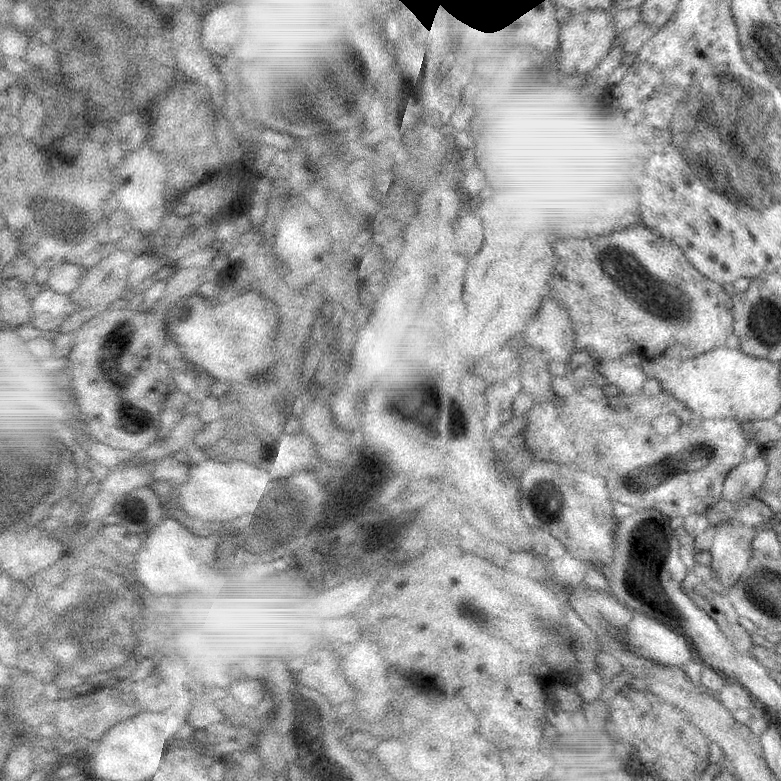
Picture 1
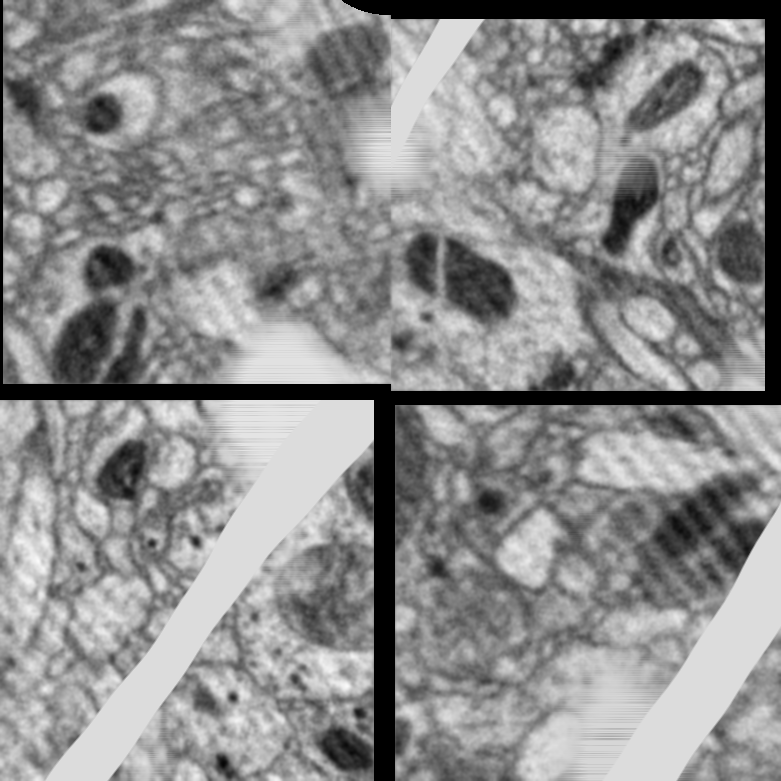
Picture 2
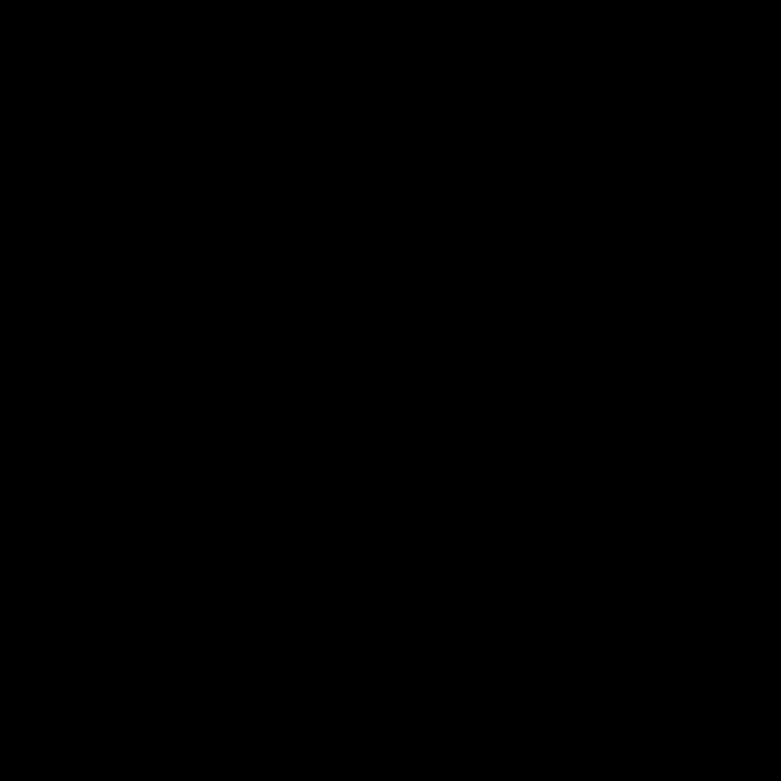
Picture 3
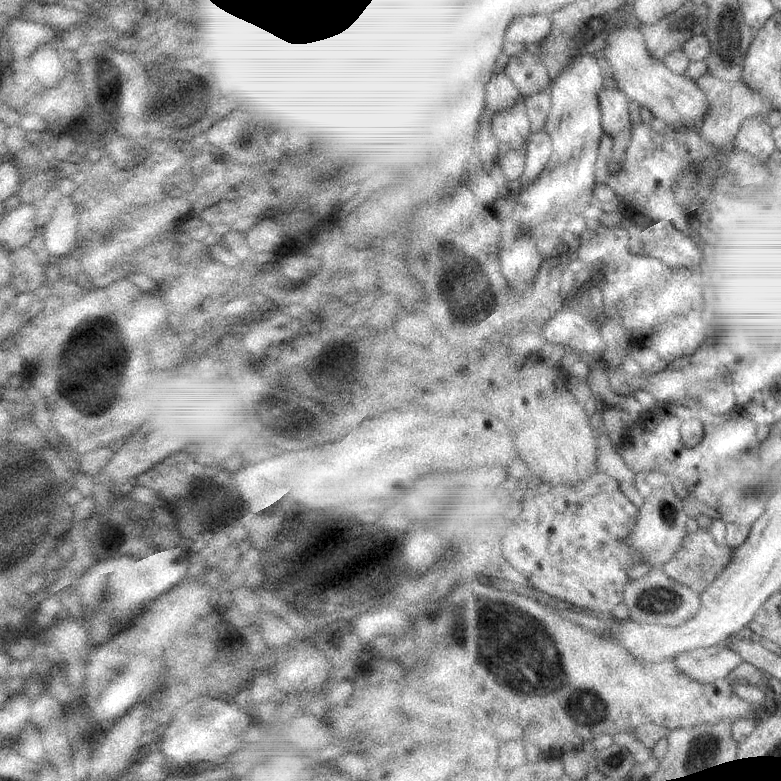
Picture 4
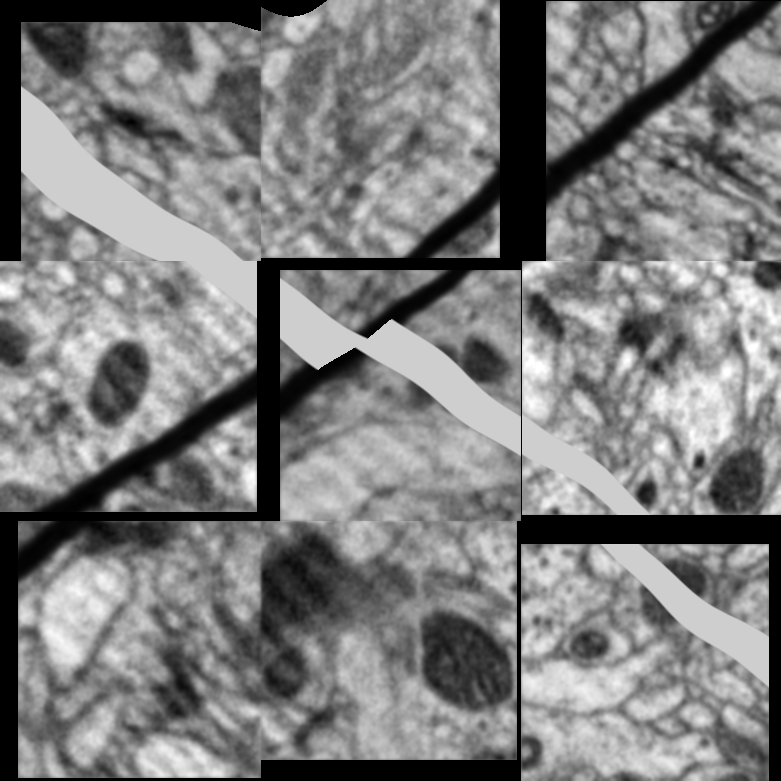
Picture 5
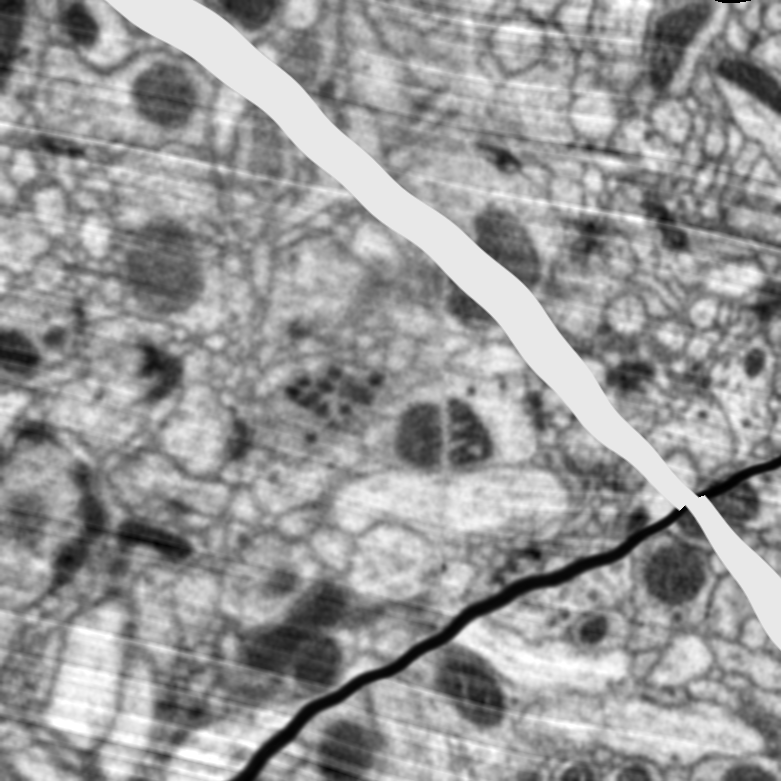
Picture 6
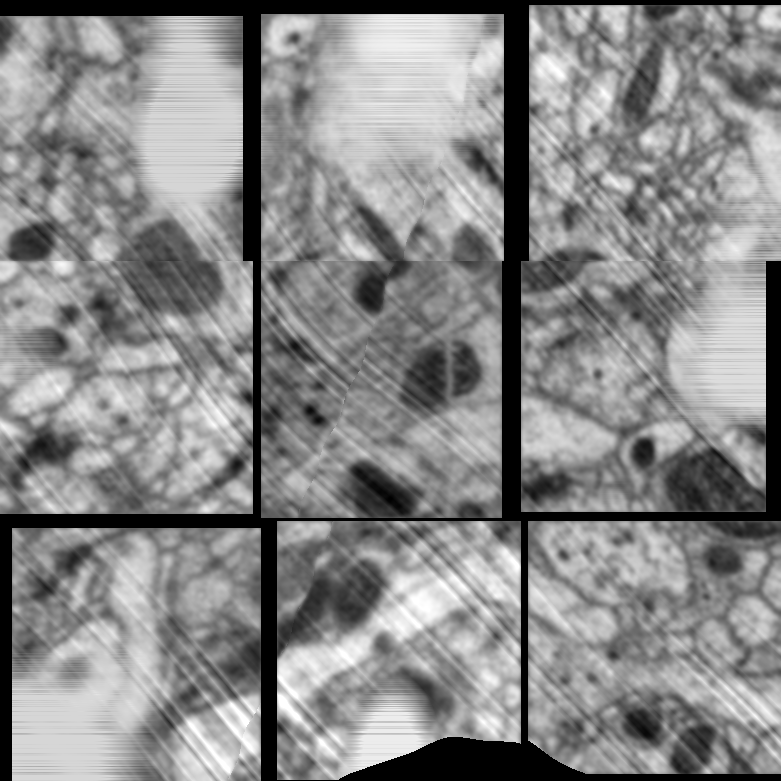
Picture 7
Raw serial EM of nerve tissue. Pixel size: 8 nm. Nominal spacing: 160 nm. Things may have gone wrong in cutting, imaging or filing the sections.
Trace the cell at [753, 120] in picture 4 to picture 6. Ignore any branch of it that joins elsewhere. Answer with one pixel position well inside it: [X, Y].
[766, 190]

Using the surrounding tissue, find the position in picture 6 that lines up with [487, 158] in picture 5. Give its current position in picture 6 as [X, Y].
[488, 157]

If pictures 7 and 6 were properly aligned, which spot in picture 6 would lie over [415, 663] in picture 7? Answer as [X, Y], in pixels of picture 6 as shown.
[365, 703]

